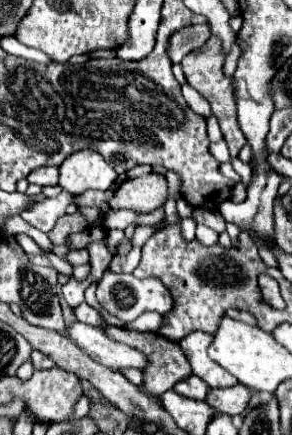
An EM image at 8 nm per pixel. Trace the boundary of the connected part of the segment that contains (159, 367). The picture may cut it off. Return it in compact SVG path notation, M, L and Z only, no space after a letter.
M107 325L104 331L111 339L141 351L149 359L149 367L145 367L145 371L143 371L143 387L141 387L147 395L159 397L161 393L169 391L177 381L191 375L191 365L175 341L163 339L163 335L159 335L159 333L139 333L139 331L129 331L125 327L111 325Z

